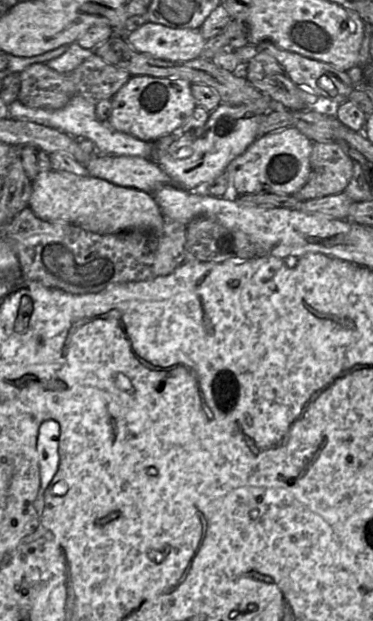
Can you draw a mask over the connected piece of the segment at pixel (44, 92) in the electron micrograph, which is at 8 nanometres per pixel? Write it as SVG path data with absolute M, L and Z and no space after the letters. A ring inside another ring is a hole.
M94 53L67 73L59 73L46 63L36 63L20 72L18 99L23 105L33 109L61 109L75 96L81 96L96 105L100 100L111 99L130 77L129 73L107 64Z

